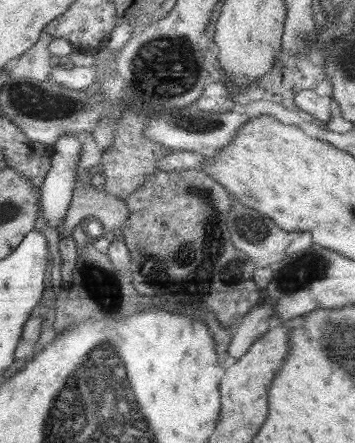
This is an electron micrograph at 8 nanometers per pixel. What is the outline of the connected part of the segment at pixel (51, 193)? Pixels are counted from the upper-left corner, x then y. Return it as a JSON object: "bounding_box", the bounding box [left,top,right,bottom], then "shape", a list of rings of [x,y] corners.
{"bounding_box":[40,134,82,228],"shape":[[[64,134],[58,138],[51,155],[51,170],[48,171],[41,186],[40,201],[43,215],[49,226],[56,228],[70,205],[81,158],[82,140],[80,136]]]}

